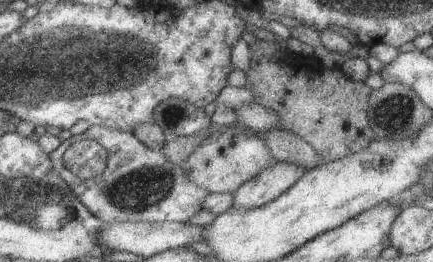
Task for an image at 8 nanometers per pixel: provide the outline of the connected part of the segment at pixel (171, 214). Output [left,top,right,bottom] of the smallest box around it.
[49,125,208,222]

